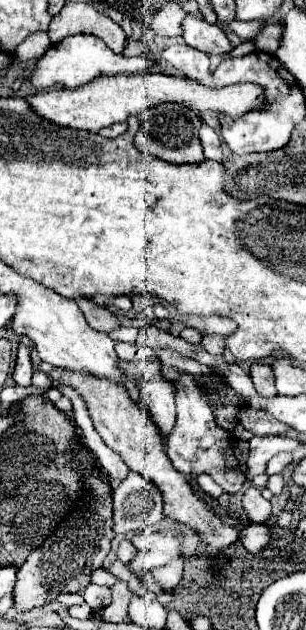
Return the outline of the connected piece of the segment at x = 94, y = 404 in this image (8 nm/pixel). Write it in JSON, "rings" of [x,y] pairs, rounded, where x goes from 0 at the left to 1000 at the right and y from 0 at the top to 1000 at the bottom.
{"rings":[[[170,586],[157,592],[157,598],[163,598],[170,614],[222,611],[255,621],[255,627],[275,633],[281,649],[301,662],[301,671],[307,671],[314,684],[327,687],[327,694],[340,697],[340,703],[359,713],[373,713],[431,748],[471,754],[523,776],[529,792],[536,792],[536,817],[542,821],[562,821],[562,824],[614,833],[621,840],[641,840],[654,846],[654,859],[673,862],[673,868],[686,868],[686,875],[719,875],[719,871],[739,871],[758,862],[771,862],[784,843],[739,833],[699,814],[699,805],[667,798],[641,786],[627,770],[608,763],[608,757],[562,741],[562,735],[542,722],[542,713],[536,713],[529,690],[516,687],[516,675],[503,675],[503,668],[490,668],[490,662],[477,662],[451,649],[444,640],[431,640],[431,633],[418,630],[405,614],[373,611],[373,605],[346,605],[333,598],[281,598],[281,592],[229,592],[222,586]]]}

